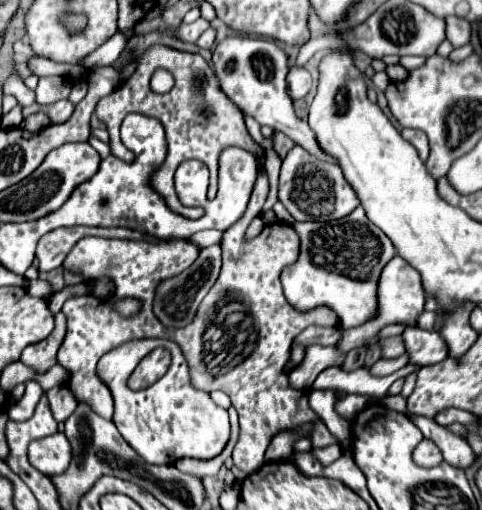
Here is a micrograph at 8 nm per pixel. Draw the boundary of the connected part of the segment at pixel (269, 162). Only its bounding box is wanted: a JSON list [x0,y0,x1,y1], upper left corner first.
[263,150,281,210]

